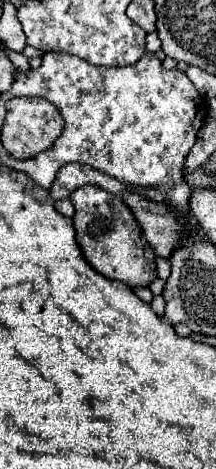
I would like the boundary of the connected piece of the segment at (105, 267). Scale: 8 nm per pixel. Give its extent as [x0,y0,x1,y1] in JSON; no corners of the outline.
[70,184,158,288]

